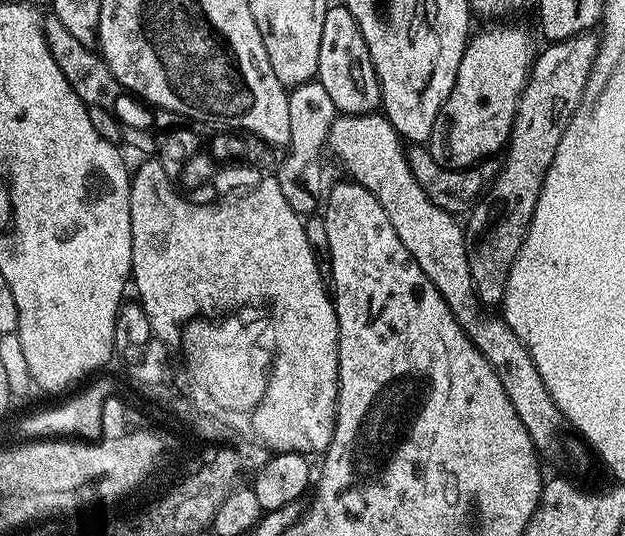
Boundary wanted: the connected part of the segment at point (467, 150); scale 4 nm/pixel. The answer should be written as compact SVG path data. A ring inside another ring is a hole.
M507 25L488 26L488 31L468 38L455 84L439 111L429 140L431 156L443 167L474 168L482 159L498 151L500 154L511 138L511 125L519 95L527 83L533 50L525 32L503 26Z

